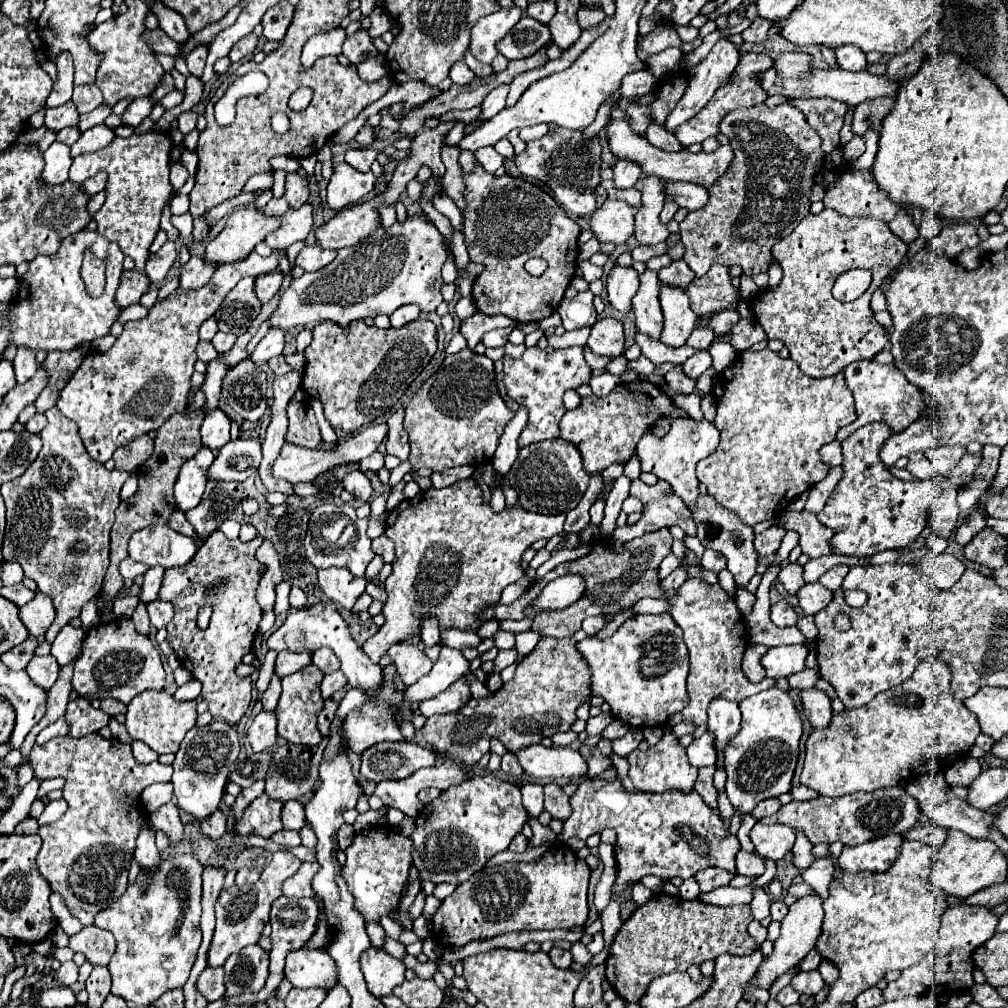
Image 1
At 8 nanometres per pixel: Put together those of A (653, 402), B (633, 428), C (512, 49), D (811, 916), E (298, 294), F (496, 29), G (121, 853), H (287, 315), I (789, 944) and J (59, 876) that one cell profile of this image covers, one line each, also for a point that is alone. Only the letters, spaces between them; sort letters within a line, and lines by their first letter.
A B
C
D I
E H
F
G J

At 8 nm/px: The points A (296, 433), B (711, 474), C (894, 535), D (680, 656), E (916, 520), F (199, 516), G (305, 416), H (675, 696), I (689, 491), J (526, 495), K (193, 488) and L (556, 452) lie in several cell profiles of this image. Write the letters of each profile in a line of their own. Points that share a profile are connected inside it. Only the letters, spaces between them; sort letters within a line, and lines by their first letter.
A G
B
C E
D H
F
I
J L
K

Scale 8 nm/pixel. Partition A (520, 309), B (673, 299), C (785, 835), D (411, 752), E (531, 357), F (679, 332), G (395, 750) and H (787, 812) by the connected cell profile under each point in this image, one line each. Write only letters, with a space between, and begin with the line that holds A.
A
B F
C
D G
E
H

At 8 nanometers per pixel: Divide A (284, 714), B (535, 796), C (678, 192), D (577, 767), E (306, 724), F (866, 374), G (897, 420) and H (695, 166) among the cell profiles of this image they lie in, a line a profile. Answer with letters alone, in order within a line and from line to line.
A E
B
C
D
F G
H

